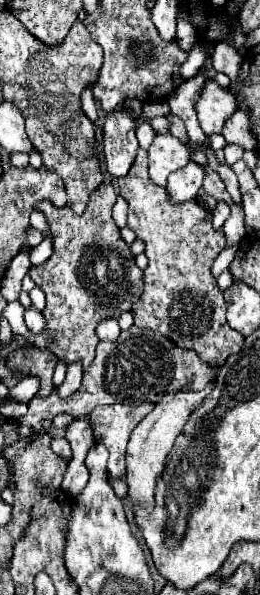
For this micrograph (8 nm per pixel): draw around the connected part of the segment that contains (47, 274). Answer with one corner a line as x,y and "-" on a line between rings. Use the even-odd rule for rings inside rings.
108,181
102,189
92,193
82,215
76,215
68,205
54,207
52,203
40,203
36,207
46,213
54,237
52,257
30,269
30,277
46,293
44,317
48,319
48,329
56,331
56,339
48,349
68,365
82,363
84,369
92,365
96,345
100,343
96,327
110,317
120,317
124,311
132,311
132,305
140,299
144,289
142,269
136,265
130,245
120,237
120,229
112,219
114,203
116,191
-
92,277
96,283
92,283
-
74,307
80,309
80,315
74,315

